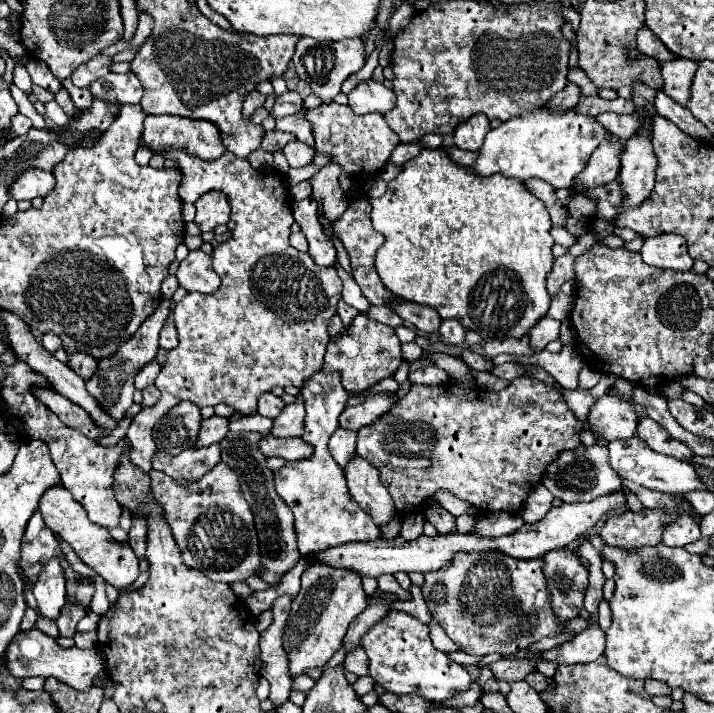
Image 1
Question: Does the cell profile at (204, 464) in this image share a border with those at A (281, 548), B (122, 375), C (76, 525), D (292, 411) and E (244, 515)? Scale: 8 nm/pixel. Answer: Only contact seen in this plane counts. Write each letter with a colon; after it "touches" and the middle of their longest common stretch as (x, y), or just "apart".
A: touches (220, 452)
B: apart
C: apart
D: apart
E: touches (184, 484)

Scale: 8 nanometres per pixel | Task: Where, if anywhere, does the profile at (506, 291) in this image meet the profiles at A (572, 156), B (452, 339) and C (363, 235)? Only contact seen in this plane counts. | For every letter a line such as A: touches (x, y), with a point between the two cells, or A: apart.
A: touches (494, 173)
B: touches (458, 321)
C: touches (378, 250)

